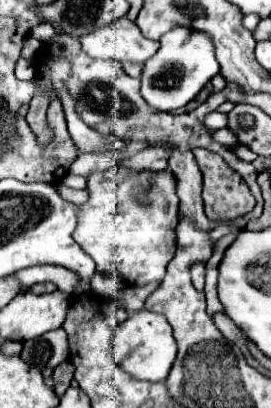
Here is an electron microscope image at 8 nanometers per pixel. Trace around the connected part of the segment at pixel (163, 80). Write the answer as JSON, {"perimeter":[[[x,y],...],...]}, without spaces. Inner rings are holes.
{"perimeter":[[[176,27],[166,35],[162,35],[158,53],[144,63],[140,95],[150,107],[158,111],[174,111],[190,103],[200,93],[200,89],[212,77],[218,75],[218,71],[220,65],[214,57],[214,47],[210,39],[204,33],[190,31],[186,27]]]}

